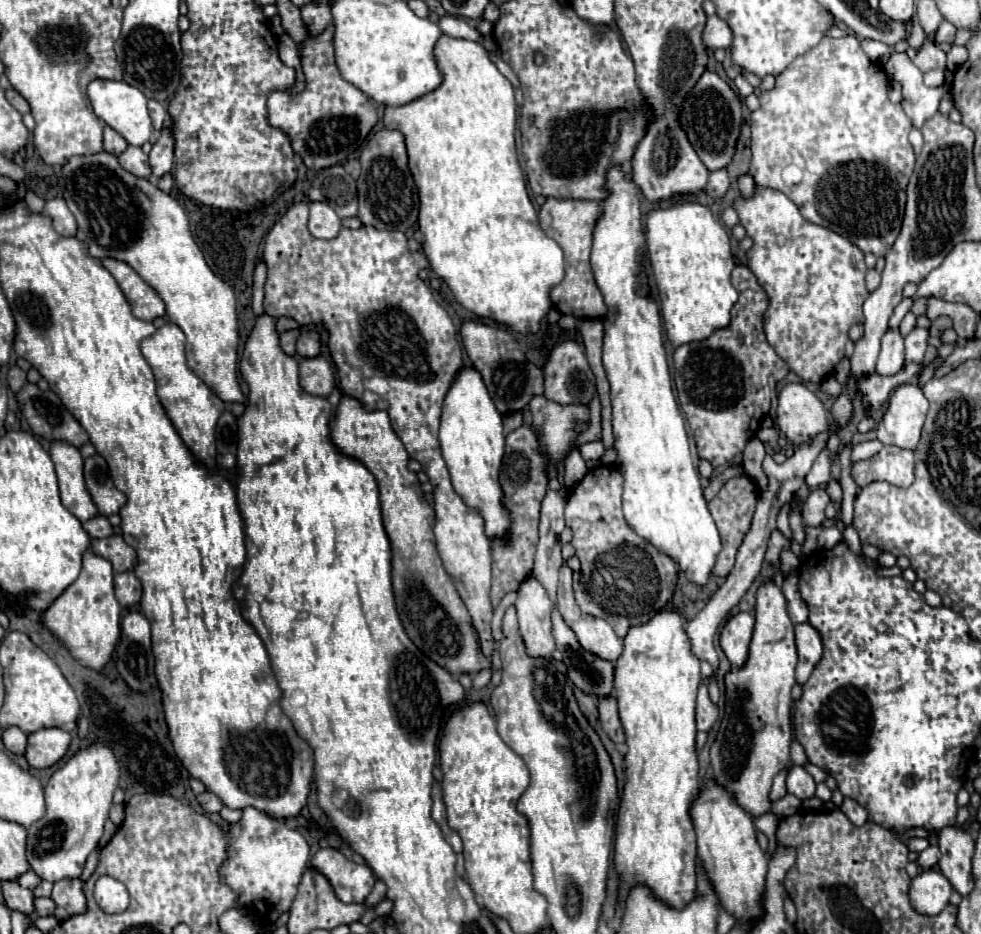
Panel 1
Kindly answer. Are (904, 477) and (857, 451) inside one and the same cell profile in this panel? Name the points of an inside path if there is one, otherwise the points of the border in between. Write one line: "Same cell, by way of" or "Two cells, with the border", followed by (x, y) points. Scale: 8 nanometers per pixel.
Two cells, with the border (852, 465), (853, 462), (857, 462), (857, 460), (867, 460), (867, 458), (875, 456), (875, 454), (878, 454), (883, 449), (884, 445)

